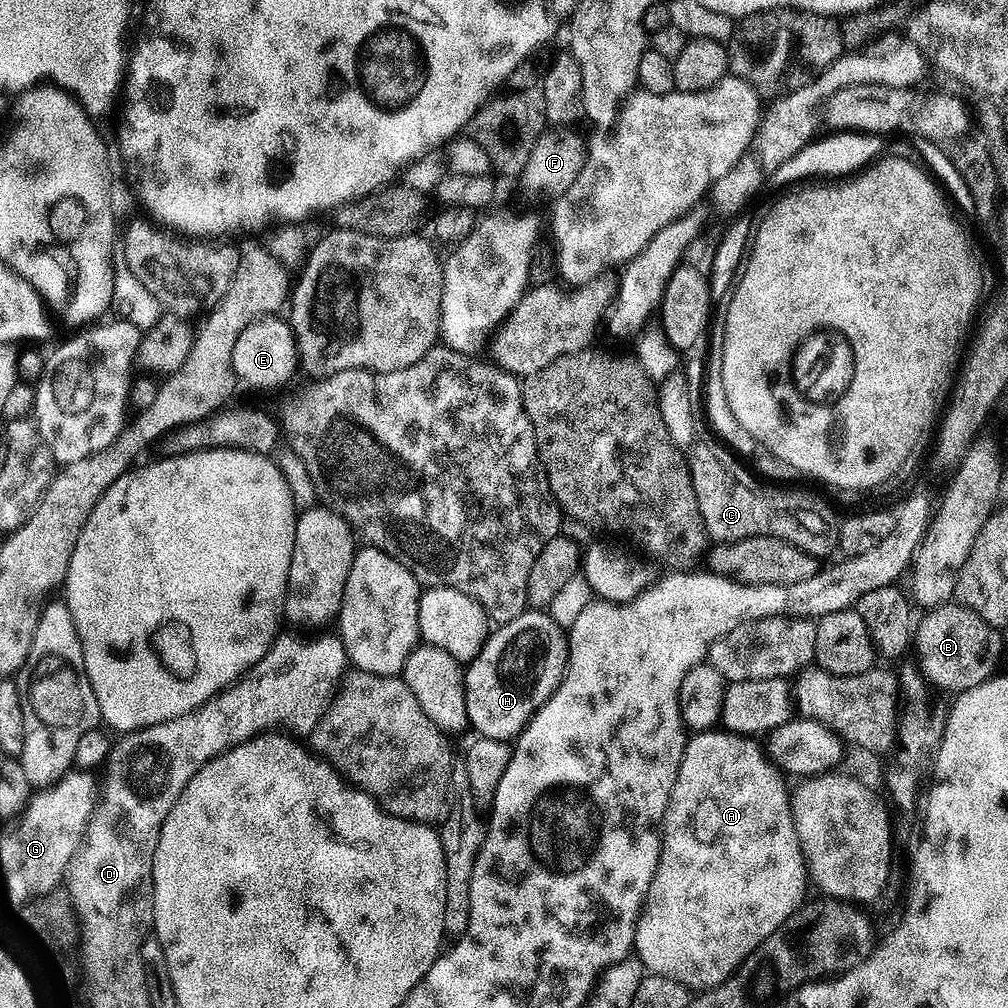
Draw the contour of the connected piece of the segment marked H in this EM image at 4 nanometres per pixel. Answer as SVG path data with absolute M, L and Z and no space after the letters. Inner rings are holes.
M525 610L508 624L489 631L488 641L482 646L482 650L478 650L475 658L467 661L464 668L464 693L471 731L476 731L477 737L515 741L532 715L548 701L550 694L554 694L554 690L562 682L567 665L568 638L565 629L560 628L547 611Z

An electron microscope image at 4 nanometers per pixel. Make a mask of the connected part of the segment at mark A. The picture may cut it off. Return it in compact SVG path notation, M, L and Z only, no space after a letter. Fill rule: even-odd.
M700 730L689 735L684 745L682 762L678 766L678 778L674 778L674 790L670 790L670 802L664 811L664 822L660 826L660 857L648 896L644 899L644 907L636 920L634 952L651 975L674 978L674 982L682 982L682 986L689 990L717 988L723 980L735 976L744 959L800 909L806 900L804 891L810 888L808 868L804 864L804 855L792 822L789 785L784 785L785 777L780 769L768 759L761 747L759 749L756 746L756 742L755 739L737 736L727 730Z

